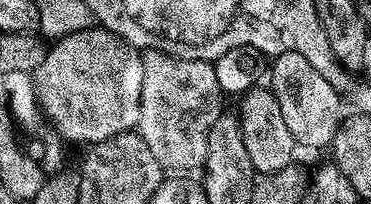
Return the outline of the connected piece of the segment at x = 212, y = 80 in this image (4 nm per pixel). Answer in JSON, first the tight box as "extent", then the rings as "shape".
{"extent":[138,50,226,172],"shape":[[[146,50],[142,54],[142,100],[140,101],[140,124],[138,133],[142,140],[146,140],[146,148],[150,148],[150,152],[154,152],[154,160],[158,160],[161,168],[168,172],[180,172],[176,170],[192,170],[203,167],[206,160],[206,152],[210,148],[210,130],[214,128],[214,124],[220,118],[222,107],[220,105],[226,102],[225,95],[220,92],[218,84],[218,76],[216,75],[215,65],[211,62],[199,62],[198,60],[182,60],[181,58],[171,58],[169,54],[163,54],[157,50]]]}

